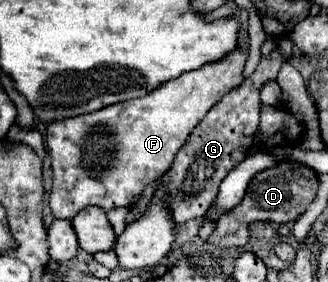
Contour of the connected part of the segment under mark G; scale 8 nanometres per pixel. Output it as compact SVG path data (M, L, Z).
M279 50L271 52L269 56L263 56L257 70L239 88L227 92L227 96L207 112L201 124L191 132L189 142L177 152L169 172L159 178L159 182L163 182L169 194L173 196L173 214L177 226L181 226L191 218L205 216L205 212L217 198L219 184L223 182L223 178L239 162L245 160L251 148L251 138L259 126L259 108L261 108L259 90L267 80L277 78L279 66L281 66Z

